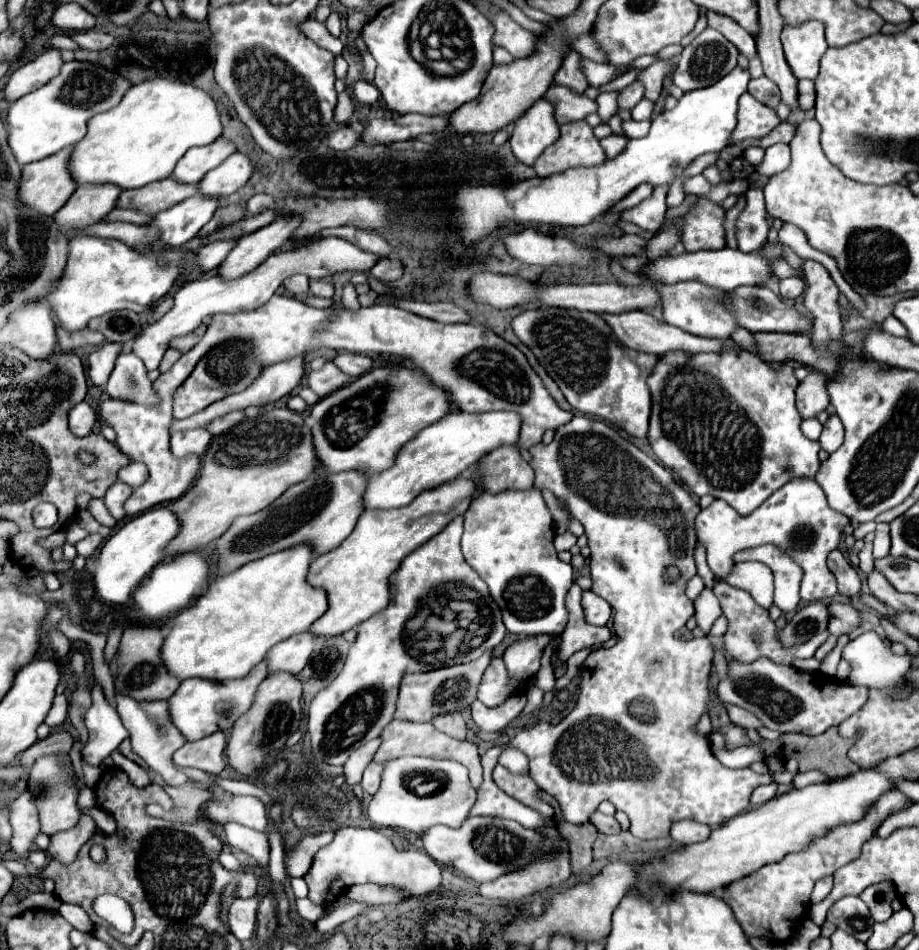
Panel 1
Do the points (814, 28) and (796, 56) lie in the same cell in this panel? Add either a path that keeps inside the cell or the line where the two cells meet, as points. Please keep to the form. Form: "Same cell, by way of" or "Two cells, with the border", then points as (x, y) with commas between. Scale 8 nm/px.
Same cell, by way of (808, 43)

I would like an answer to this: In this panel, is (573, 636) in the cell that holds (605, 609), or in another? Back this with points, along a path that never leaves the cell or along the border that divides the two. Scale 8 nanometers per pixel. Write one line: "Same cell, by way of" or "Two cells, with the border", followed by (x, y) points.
Two cells, with the border (584, 591), (582, 593), (582, 607), (584, 610), (585, 620), (587, 620), (589, 624), (594, 624), (595, 626), (606, 626)

